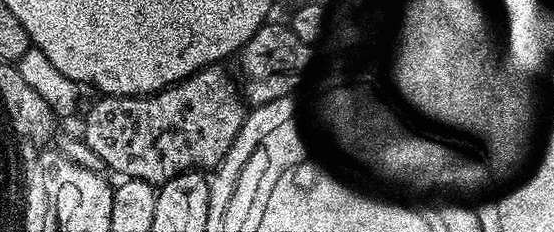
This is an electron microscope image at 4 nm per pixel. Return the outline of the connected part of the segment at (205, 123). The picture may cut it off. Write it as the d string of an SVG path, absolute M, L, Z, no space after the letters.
M217 66L196 70L190 78L176 82L165 90L158 90L155 94L136 98L111 94L98 99L85 114L85 142L105 161L108 169L121 174L117 176L150 182L155 188L160 188L167 180L186 174L189 170L213 171L223 156L227 156L227 148L231 148L231 140L235 140L247 113L238 83L234 79L232 82Z

